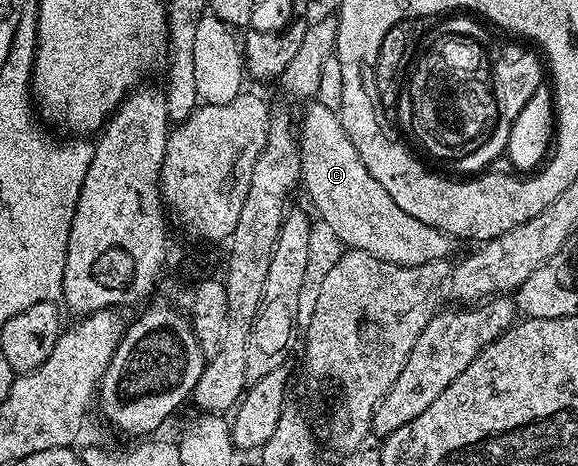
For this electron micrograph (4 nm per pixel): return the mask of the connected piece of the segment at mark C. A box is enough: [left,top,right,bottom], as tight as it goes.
[297,103,452,265]

